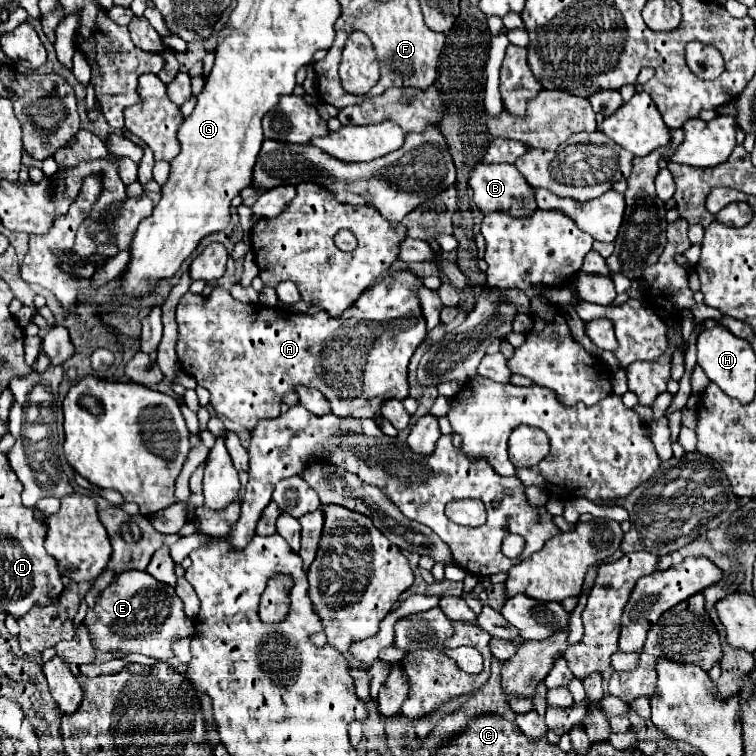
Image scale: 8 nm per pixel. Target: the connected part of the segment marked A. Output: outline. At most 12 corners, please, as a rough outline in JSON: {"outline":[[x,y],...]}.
{"outline":[[410,269],[346,315],[176,307],[176,353],[252,431],[296,385],[340,417],[408,395],[426,337]]}

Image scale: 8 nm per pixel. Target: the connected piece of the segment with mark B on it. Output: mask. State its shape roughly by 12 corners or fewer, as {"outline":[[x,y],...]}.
{"outline":[[478,163],[468,185],[482,213],[530,215],[532,187],[514,165]]}

